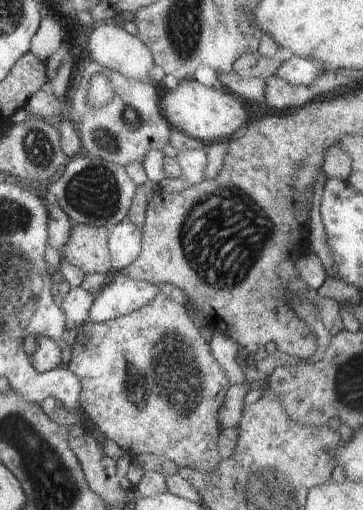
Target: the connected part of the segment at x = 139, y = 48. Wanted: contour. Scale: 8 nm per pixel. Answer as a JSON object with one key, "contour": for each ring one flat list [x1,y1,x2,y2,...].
{"contour":[[106,22,94,25,87,41,87,49,90,58,102,67,119,72,131,80,155,84,151,79,151,68,154,65,151,51,141,42,140,38,131,36,124,28,115,24,106,24]]}

